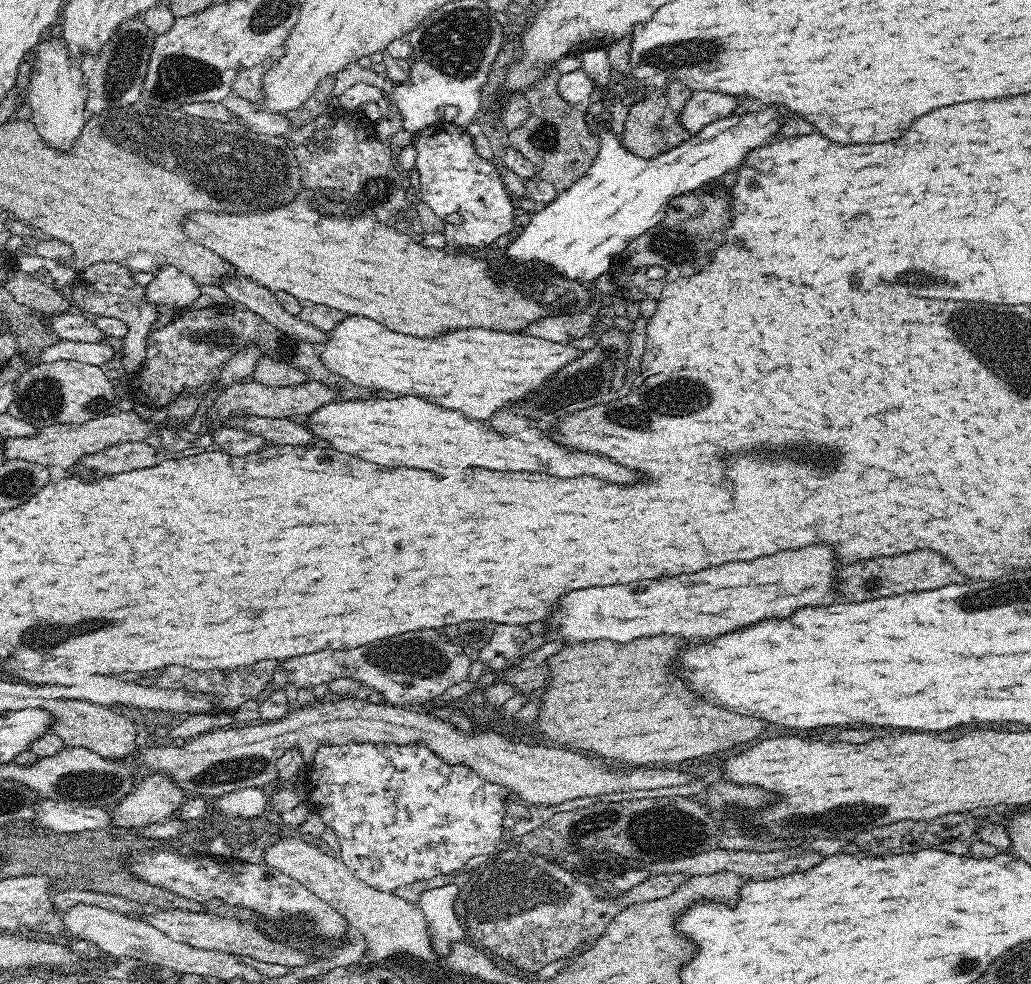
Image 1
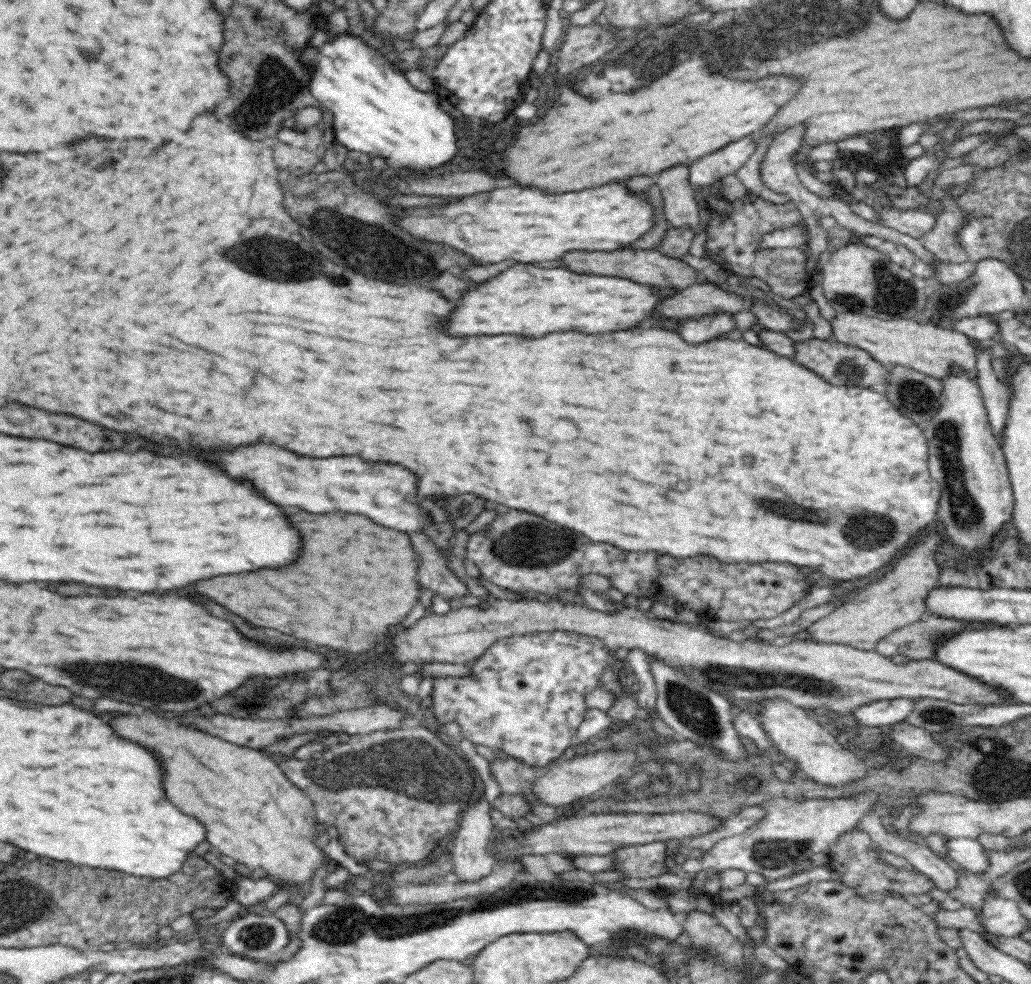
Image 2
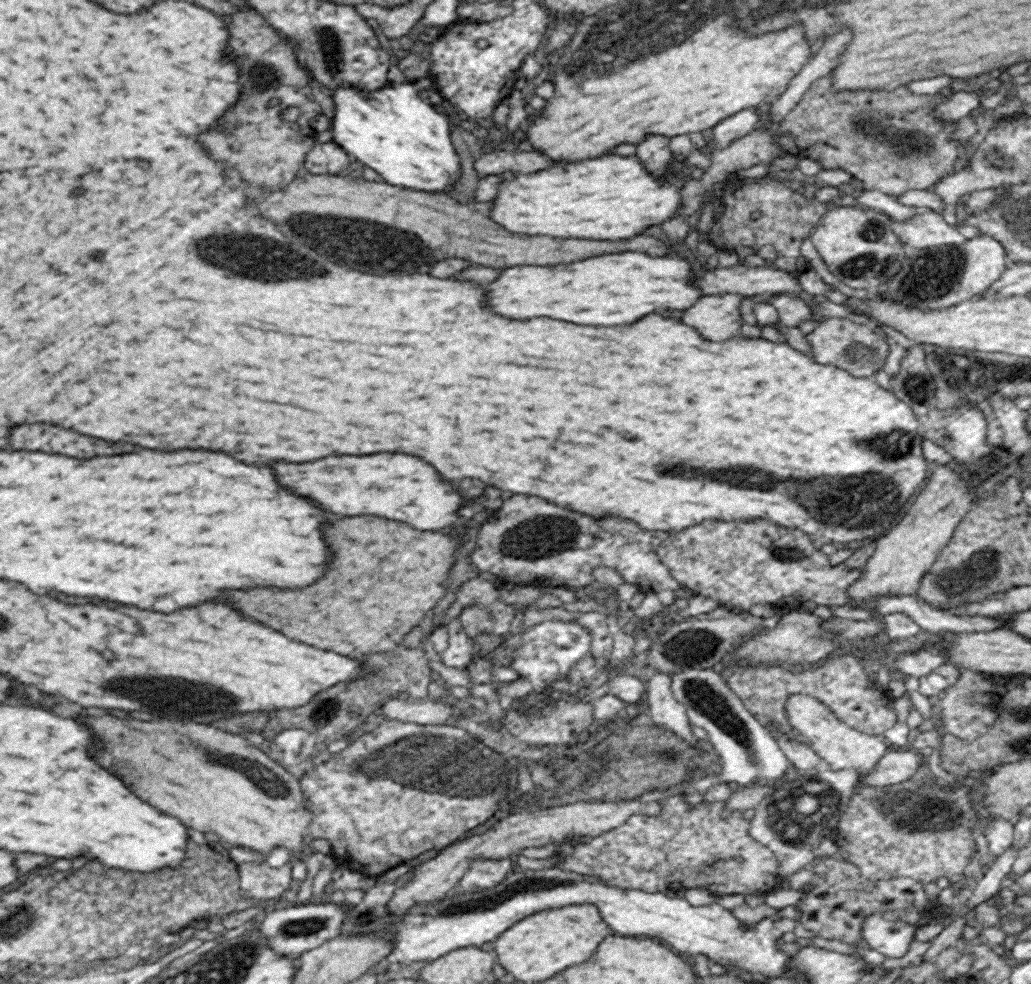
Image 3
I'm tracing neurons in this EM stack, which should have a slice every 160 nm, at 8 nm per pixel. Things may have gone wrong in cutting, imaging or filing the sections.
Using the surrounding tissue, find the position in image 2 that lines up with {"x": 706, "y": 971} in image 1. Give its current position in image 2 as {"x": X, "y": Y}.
{"x": 203, "y": 832}

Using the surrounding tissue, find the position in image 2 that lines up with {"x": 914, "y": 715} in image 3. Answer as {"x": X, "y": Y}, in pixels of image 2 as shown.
{"x": 907, "y": 745}

